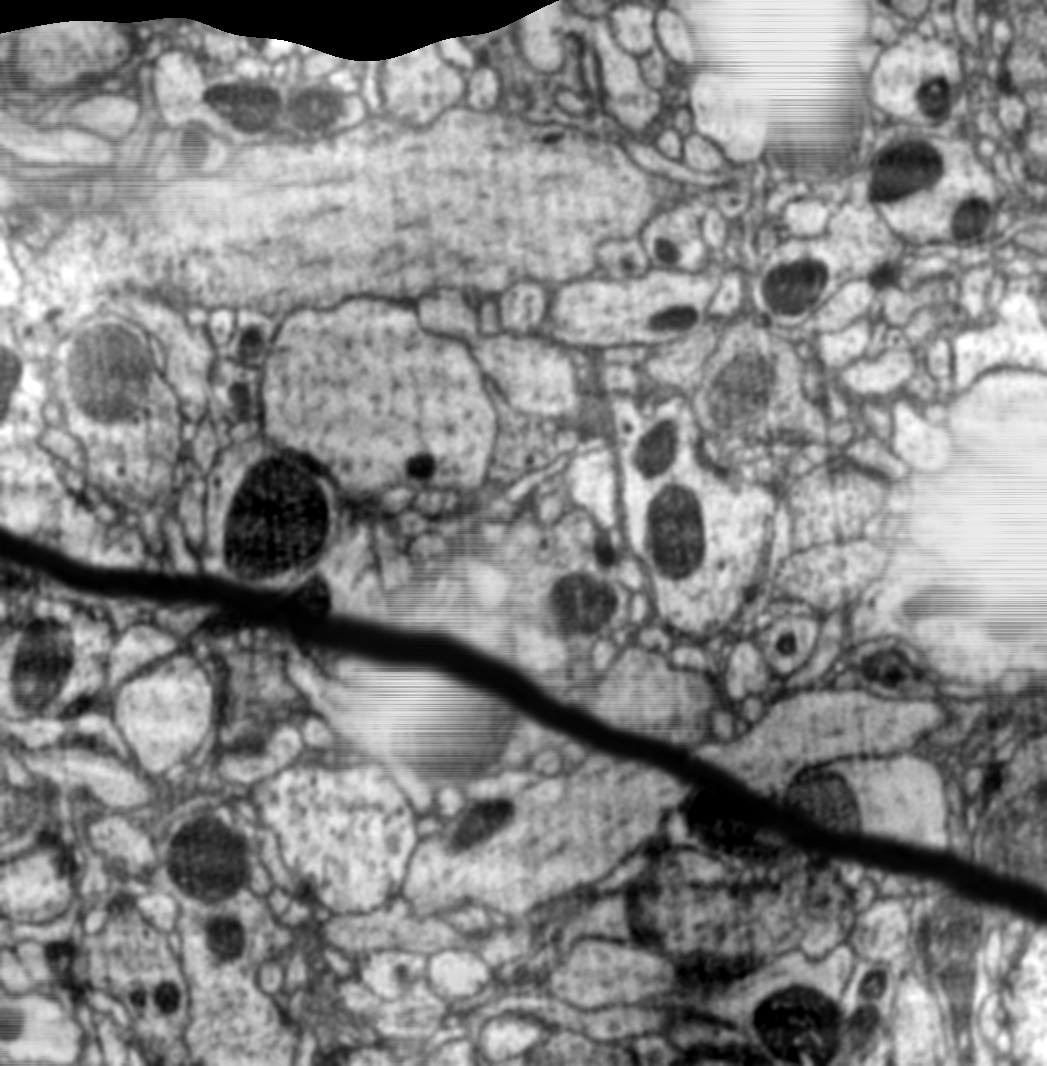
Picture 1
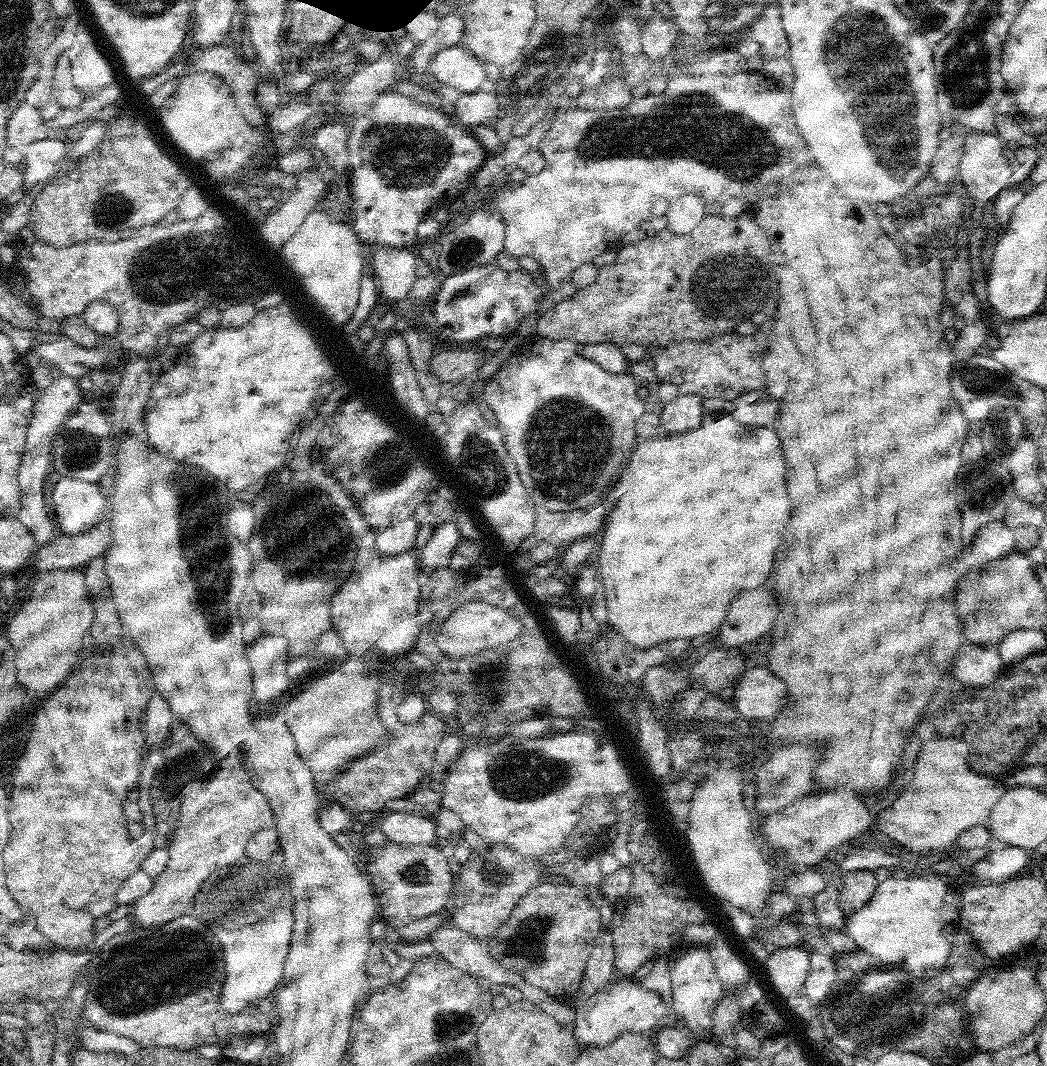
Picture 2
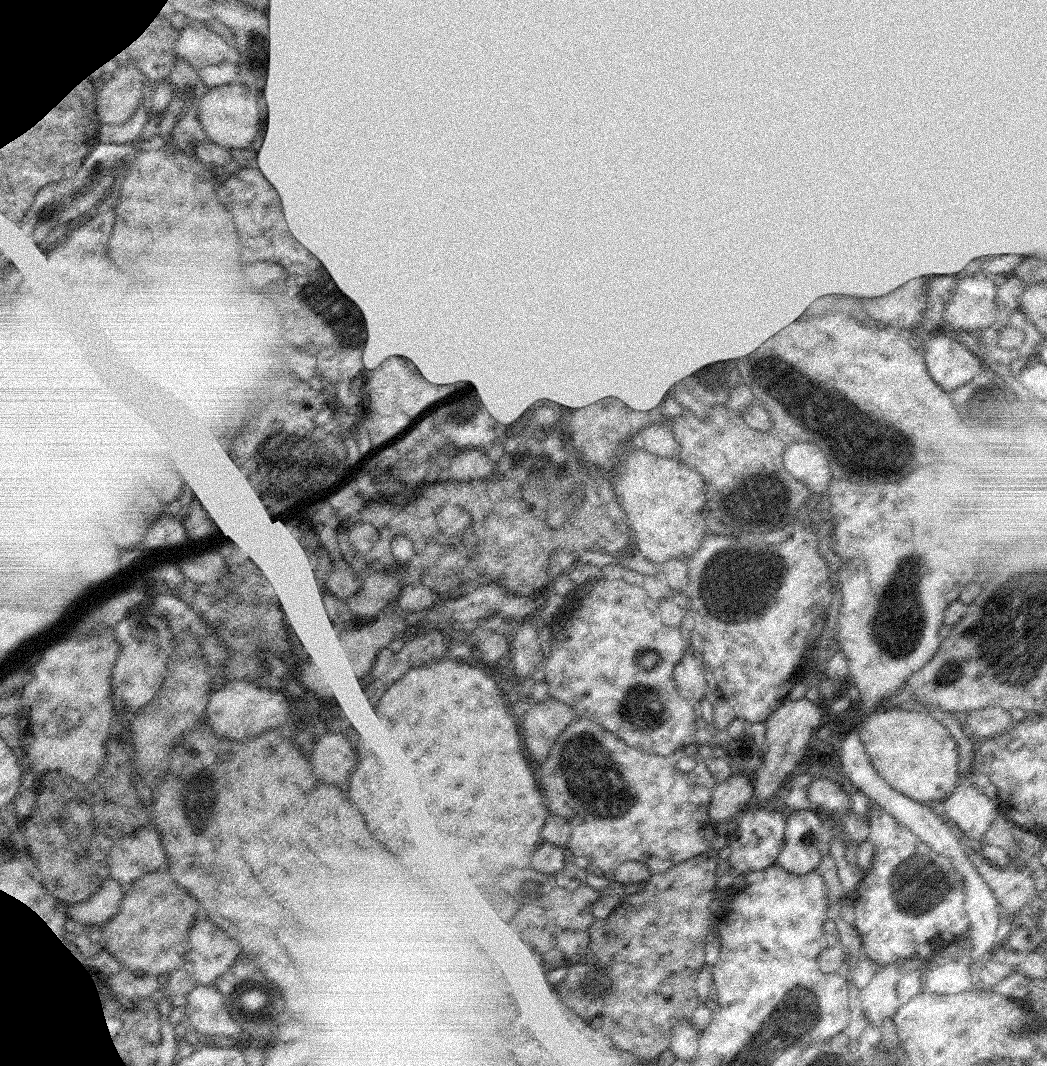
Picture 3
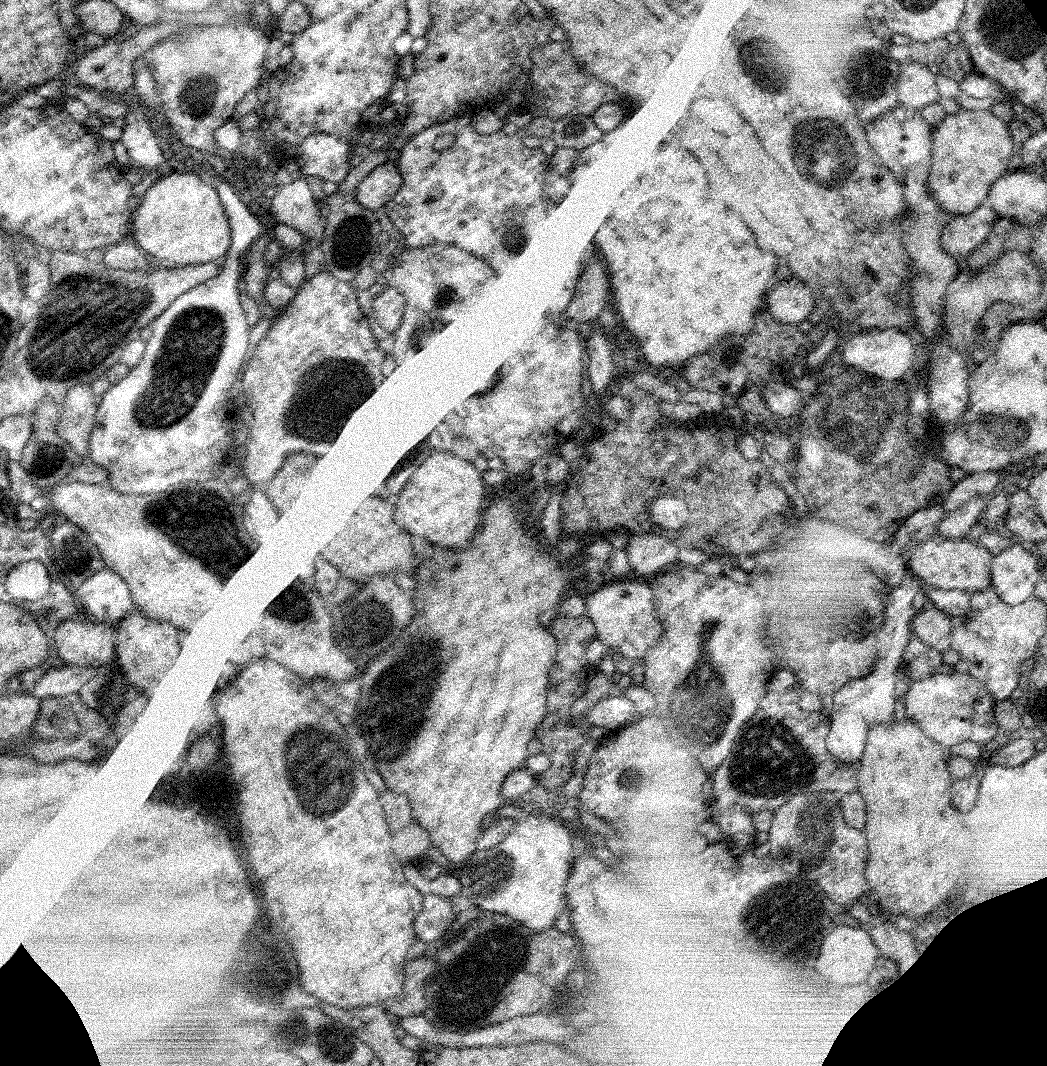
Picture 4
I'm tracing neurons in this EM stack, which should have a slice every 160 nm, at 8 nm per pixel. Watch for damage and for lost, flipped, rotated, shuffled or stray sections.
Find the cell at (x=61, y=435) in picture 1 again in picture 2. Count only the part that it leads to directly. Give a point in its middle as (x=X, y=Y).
(x=687, y=213)

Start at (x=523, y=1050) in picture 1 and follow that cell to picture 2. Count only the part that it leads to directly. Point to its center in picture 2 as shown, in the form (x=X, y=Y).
(x=8, y=539)

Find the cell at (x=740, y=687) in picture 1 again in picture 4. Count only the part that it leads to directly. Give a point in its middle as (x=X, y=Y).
(x=611, y=712)

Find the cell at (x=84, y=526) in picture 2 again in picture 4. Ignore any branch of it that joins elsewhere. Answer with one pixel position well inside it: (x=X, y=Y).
(x=106, y=595)

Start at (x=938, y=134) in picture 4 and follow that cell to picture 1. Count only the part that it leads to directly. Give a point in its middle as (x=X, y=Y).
(x=417, y=84)

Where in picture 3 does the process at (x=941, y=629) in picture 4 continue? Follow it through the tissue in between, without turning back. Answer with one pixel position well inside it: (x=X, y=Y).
(x=164, y=482)

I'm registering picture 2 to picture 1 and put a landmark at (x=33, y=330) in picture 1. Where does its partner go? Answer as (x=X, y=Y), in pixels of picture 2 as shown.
(x=786, y=219)

